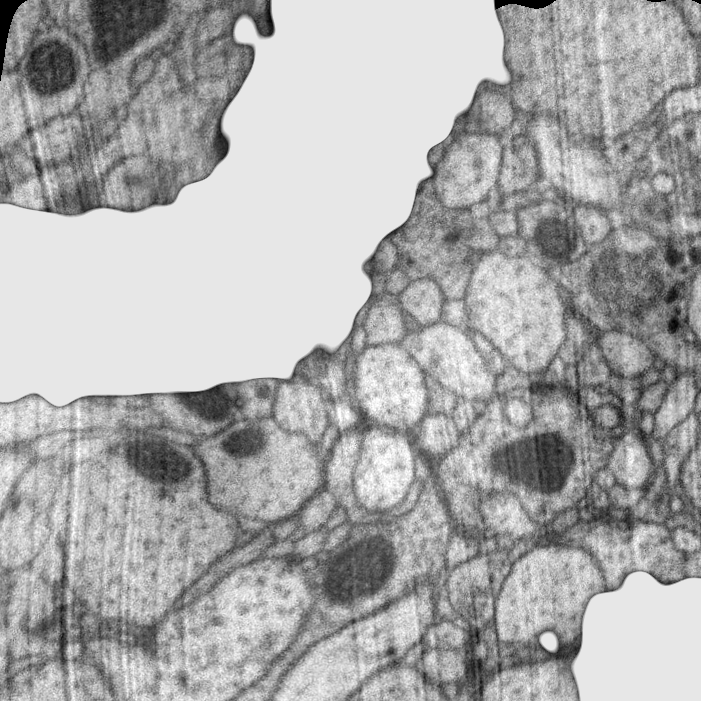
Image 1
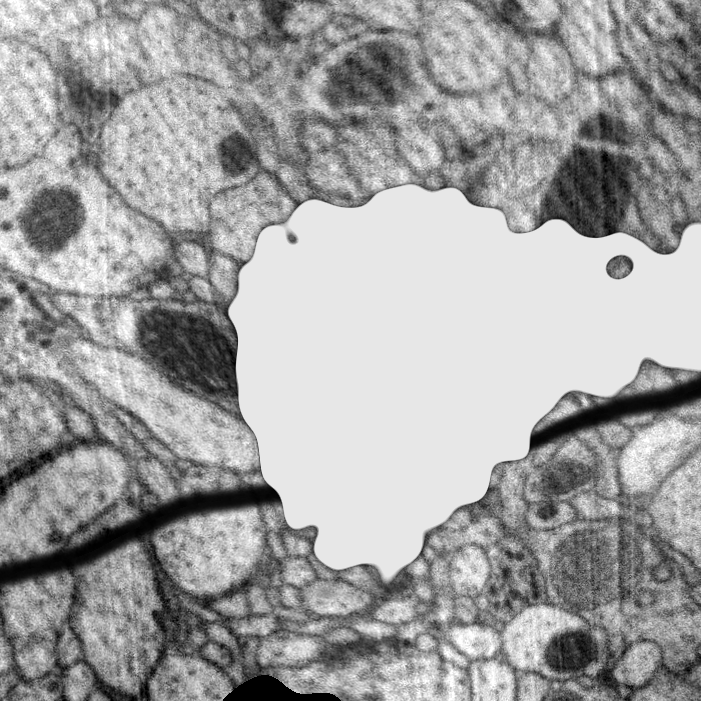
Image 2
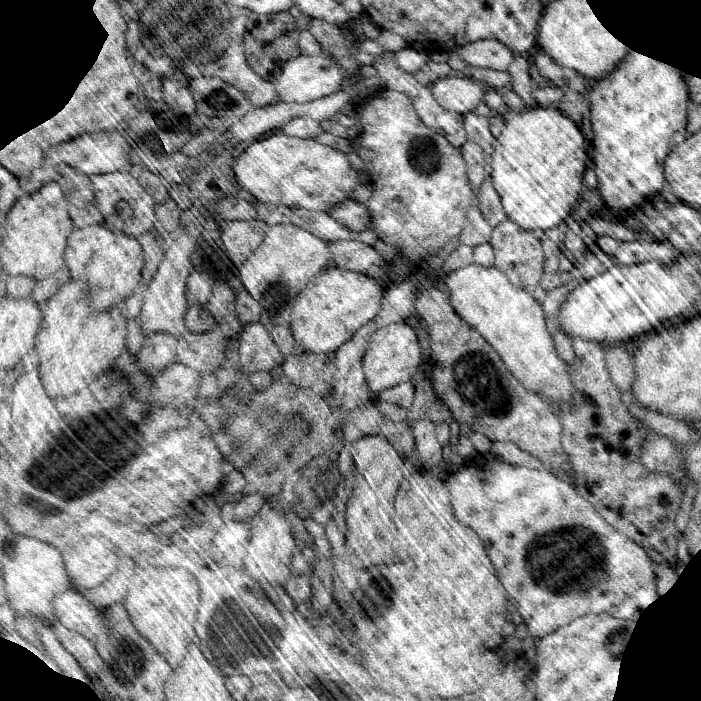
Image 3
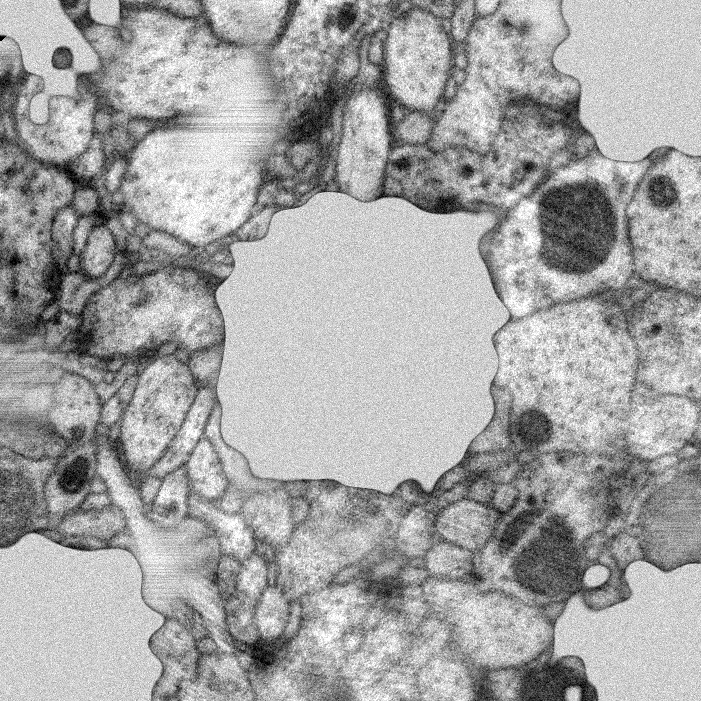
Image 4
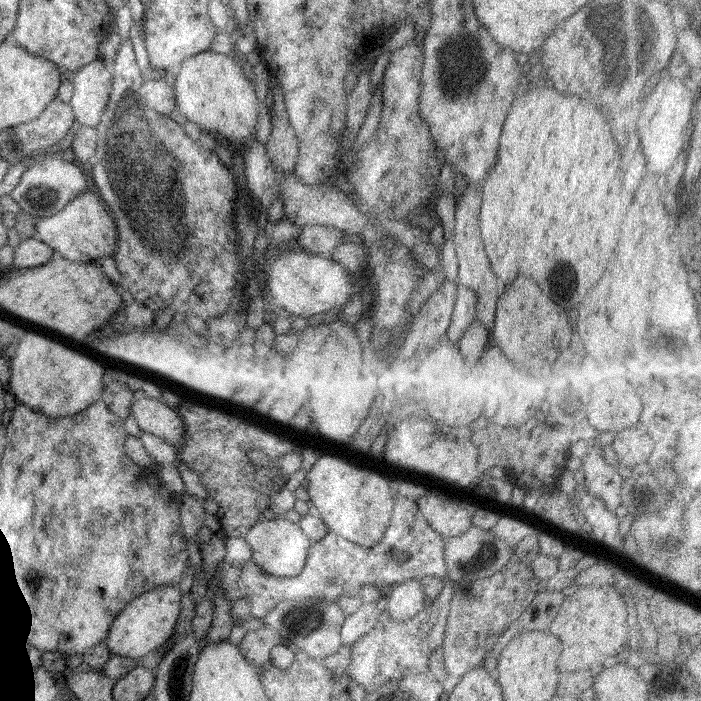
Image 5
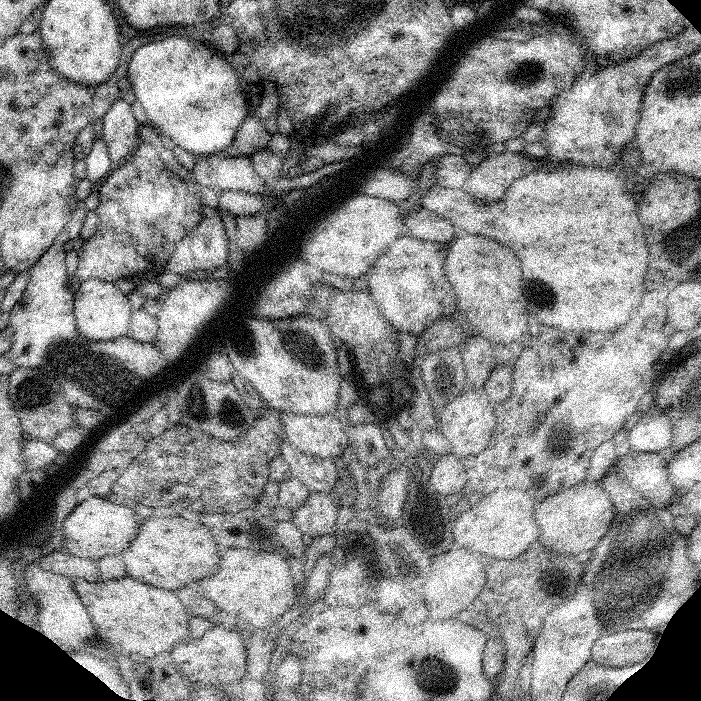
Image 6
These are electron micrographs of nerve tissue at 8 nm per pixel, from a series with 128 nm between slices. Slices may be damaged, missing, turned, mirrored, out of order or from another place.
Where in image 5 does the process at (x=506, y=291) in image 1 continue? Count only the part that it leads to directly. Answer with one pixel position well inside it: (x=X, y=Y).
(x=354, y=501)

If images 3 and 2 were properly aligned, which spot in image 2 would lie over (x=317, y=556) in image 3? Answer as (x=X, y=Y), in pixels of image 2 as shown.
(x=316, y=176)

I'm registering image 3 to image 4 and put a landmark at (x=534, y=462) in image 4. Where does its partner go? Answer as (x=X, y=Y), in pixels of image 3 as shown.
(x=340, y=603)

